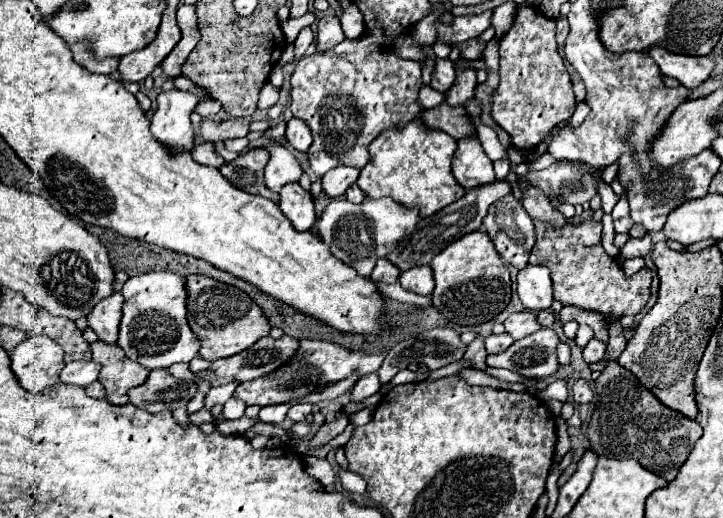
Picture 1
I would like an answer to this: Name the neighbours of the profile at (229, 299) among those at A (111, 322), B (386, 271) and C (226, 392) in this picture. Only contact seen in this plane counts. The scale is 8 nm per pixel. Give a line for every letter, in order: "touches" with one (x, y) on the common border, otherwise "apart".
A: apart
B: apart
C: apart

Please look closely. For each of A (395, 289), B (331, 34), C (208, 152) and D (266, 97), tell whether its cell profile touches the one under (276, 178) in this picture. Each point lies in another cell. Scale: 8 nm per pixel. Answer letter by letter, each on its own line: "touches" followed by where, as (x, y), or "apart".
A: apart
B: apart
C: apart
D: apart

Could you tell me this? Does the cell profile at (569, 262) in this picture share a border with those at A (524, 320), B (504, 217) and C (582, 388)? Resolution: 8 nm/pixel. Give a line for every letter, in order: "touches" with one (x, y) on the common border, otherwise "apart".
A: apart
B: touches (534, 242)
C: apart

